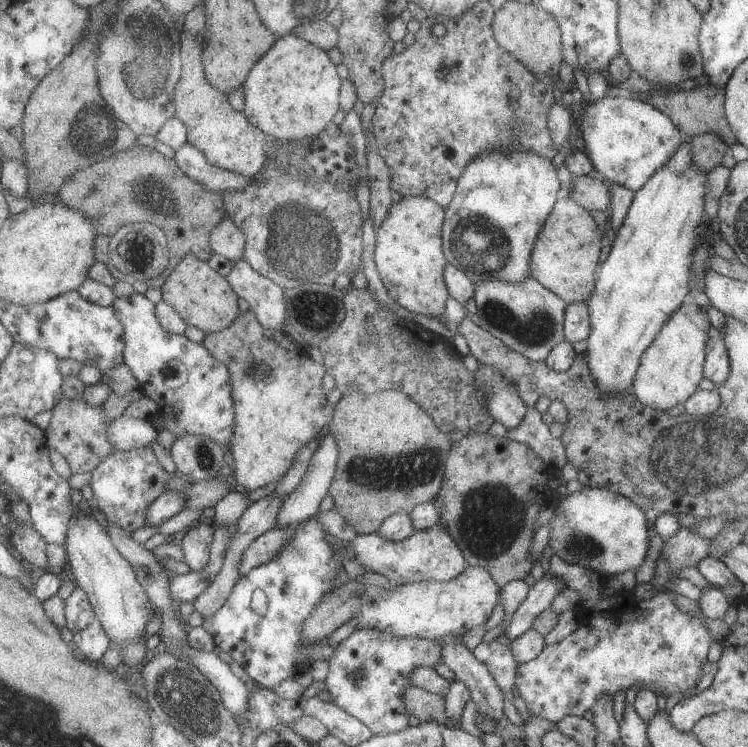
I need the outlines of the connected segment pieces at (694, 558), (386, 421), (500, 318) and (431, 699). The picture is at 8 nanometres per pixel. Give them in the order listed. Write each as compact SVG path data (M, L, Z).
M679 526L675 534L665 540L660 552L668 565L679 571L685 566L695 566L699 559L707 556L710 552L710 540L687 527Z
M391 389L388 391L377 391L370 395L360 392L354 392L350 395L343 394L334 406L333 420L326 431L332 431L335 435L340 450L338 469L330 490L330 494L336 500L334 510L342 514L357 529L359 535L370 535L379 532L381 524L383 524L389 515L393 515L399 511L410 513L416 506L433 501L444 487L446 463L453 448L453 442L450 436L439 428L436 420L420 404L417 404L416 400L413 400L412 397L404 392Z
M535 277L519 283L490 278L476 283L474 300L481 321L479 324L514 351L534 361L545 361L548 354L564 340L563 321L565 302Z
M417 685L404 692L404 701L408 712L418 718L420 722L436 720L443 726L448 726L446 715L446 697L433 694Z

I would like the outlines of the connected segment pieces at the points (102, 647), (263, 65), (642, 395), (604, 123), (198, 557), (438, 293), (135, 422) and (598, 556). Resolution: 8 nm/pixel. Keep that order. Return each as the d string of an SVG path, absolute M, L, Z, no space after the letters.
M78 586L66 600L66 617L75 646L91 662L103 661L112 642L83 587Z
M297 35L279 36L244 82L245 116L268 136L281 141L317 138L343 109L340 99L343 81L325 49Z
M689 300L684 301L675 312L671 313L671 316L661 325L651 344L640 354L639 364L635 369L630 390L641 404L656 411L665 411L673 408L675 404L682 404L692 392L697 390L697 383L703 377L702 366L709 327L706 312Z
M607 97L585 105L579 128L584 153L592 168L610 183L633 192L639 190L658 168L661 168L683 142L675 125L653 105L639 99Z
M199 520L197 523L193 523L187 530L184 531L184 536L181 538L181 549L185 555L184 562L193 571L204 571L208 567L211 560L211 549L214 541L214 534L216 530L211 528L212 522Z
M426 196L402 197L389 214L376 230L374 253L374 264L387 293L411 312L441 318L445 314L445 302L451 297L444 277L449 263L443 236L446 208Z
M123 413L108 428L108 439L115 449L130 451L153 444L158 432L150 418L139 419Z
M585 487L558 500L558 504L549 546L563 562L611 577L641 566L648 549L648 526L634 502L607 489Z

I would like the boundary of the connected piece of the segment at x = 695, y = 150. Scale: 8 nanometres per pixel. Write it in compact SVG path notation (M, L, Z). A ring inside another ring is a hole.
M715 133L695 135L689 144L694 163L706 173L721 165L721 158L725 154L730 154L730 146Z

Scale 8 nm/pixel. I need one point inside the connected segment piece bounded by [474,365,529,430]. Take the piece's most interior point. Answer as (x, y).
(505, 403)

